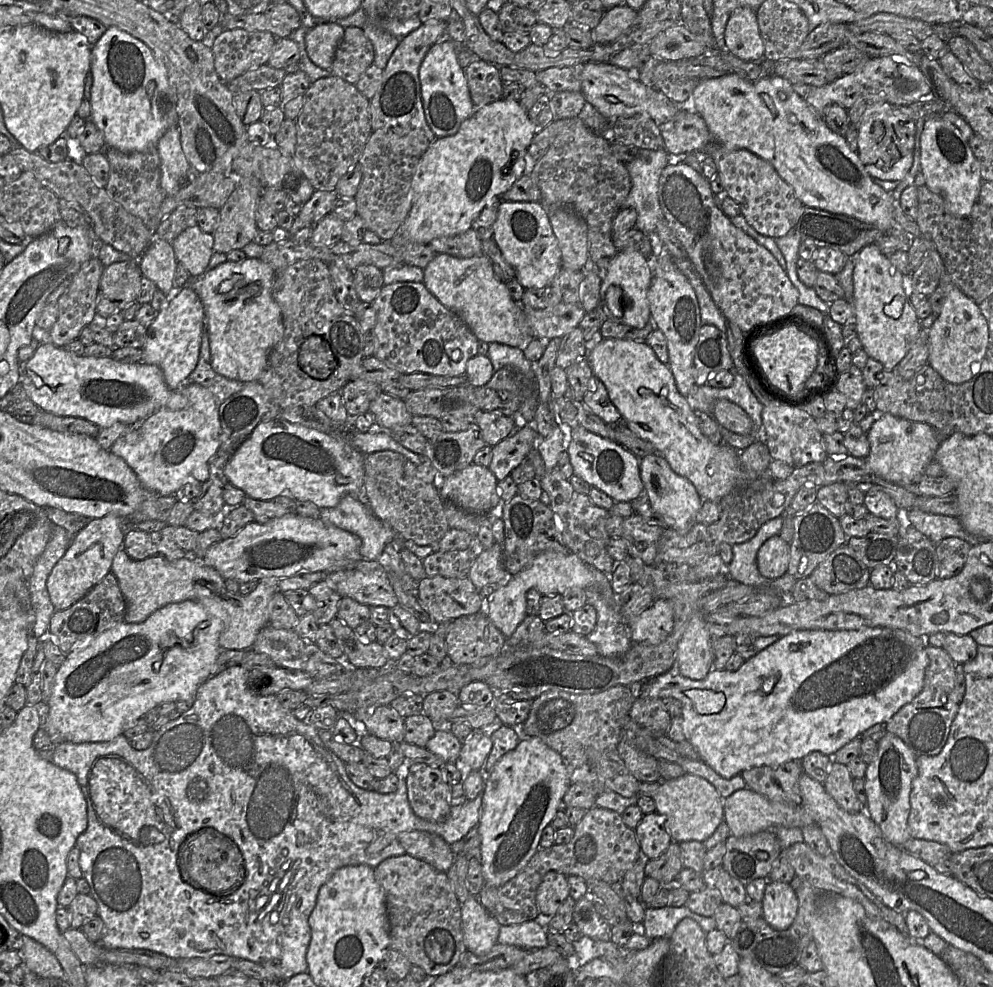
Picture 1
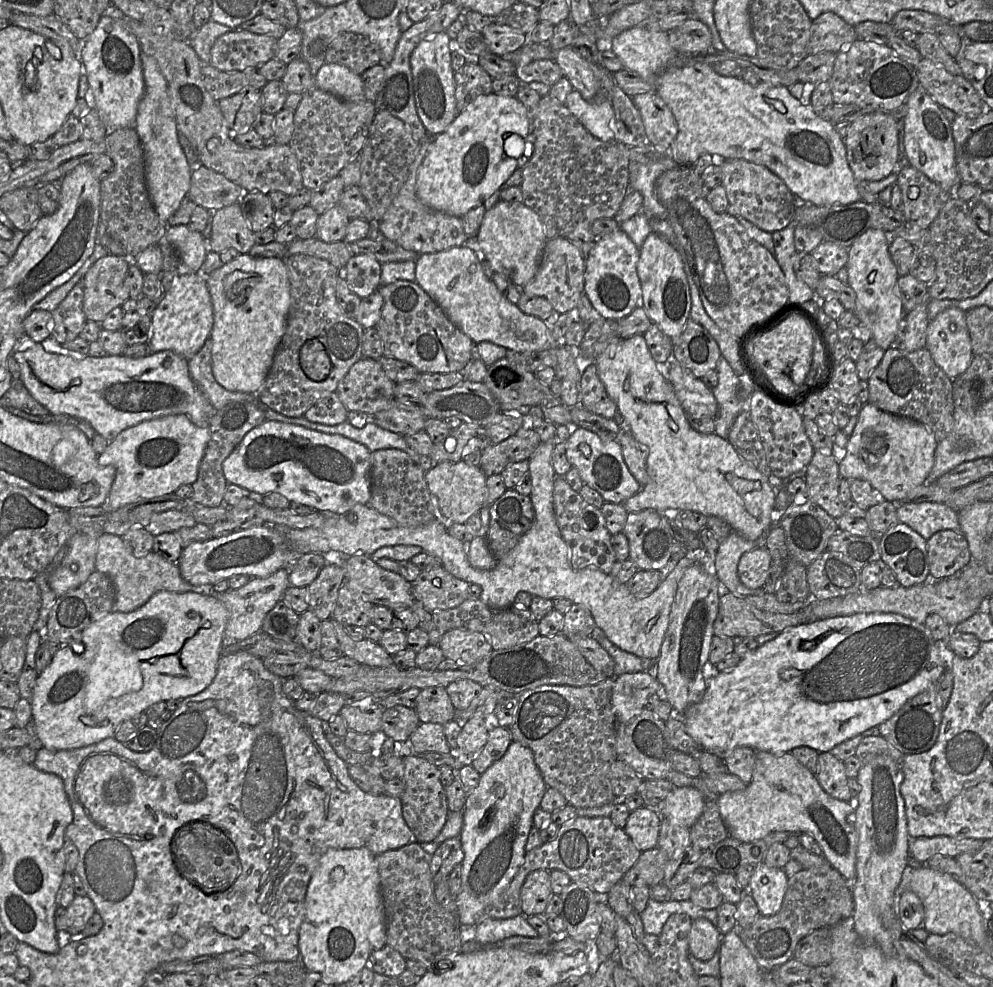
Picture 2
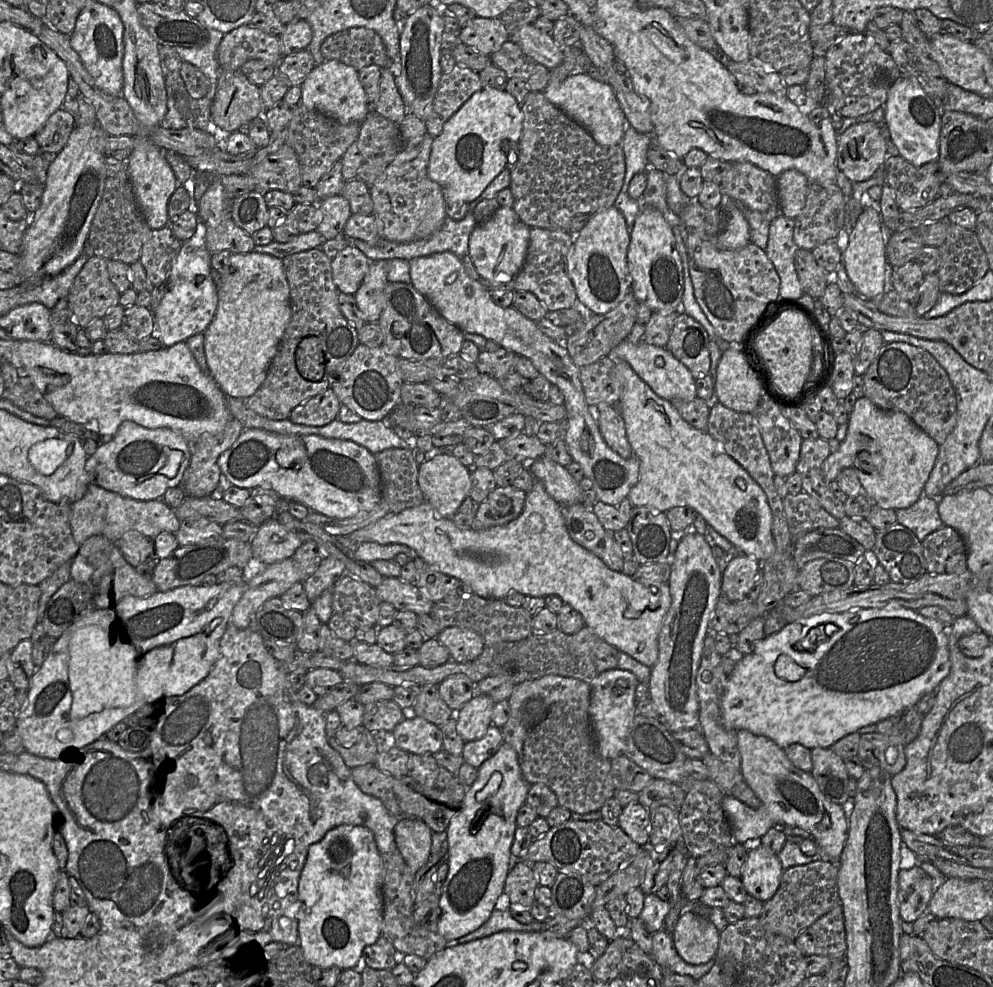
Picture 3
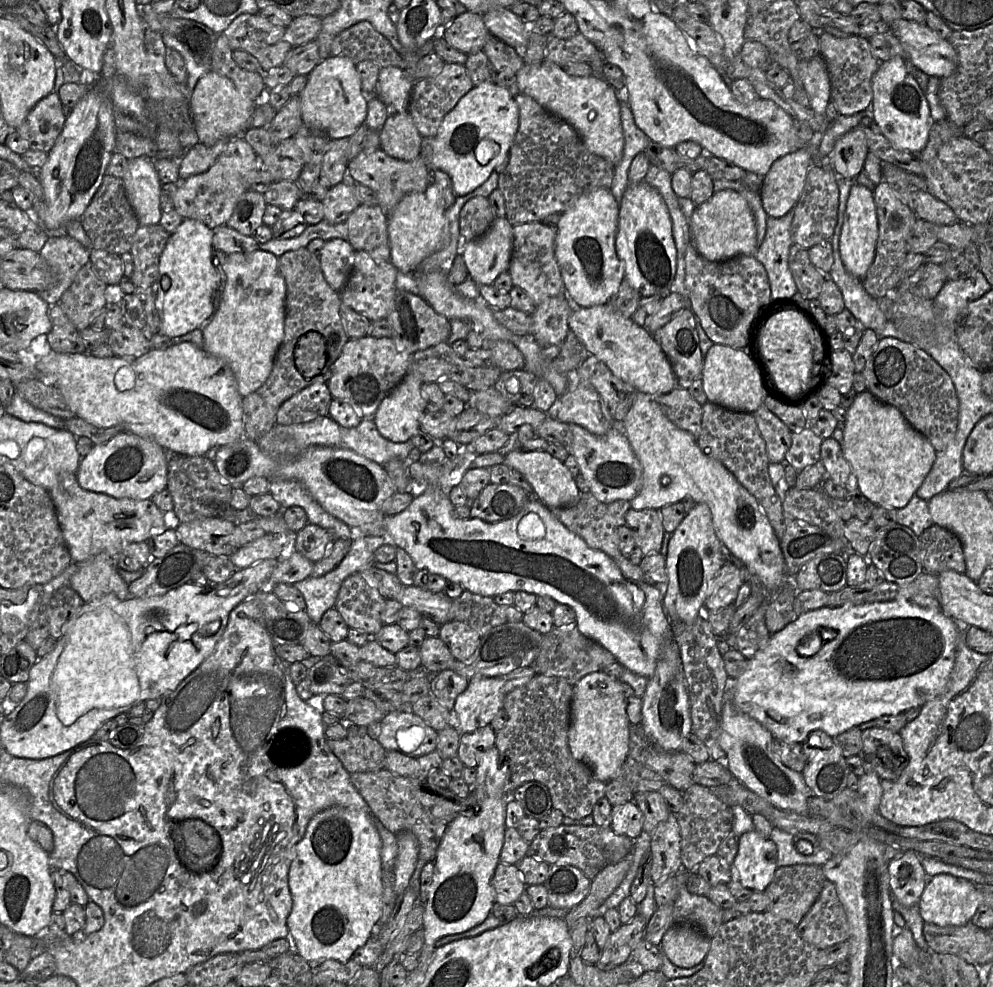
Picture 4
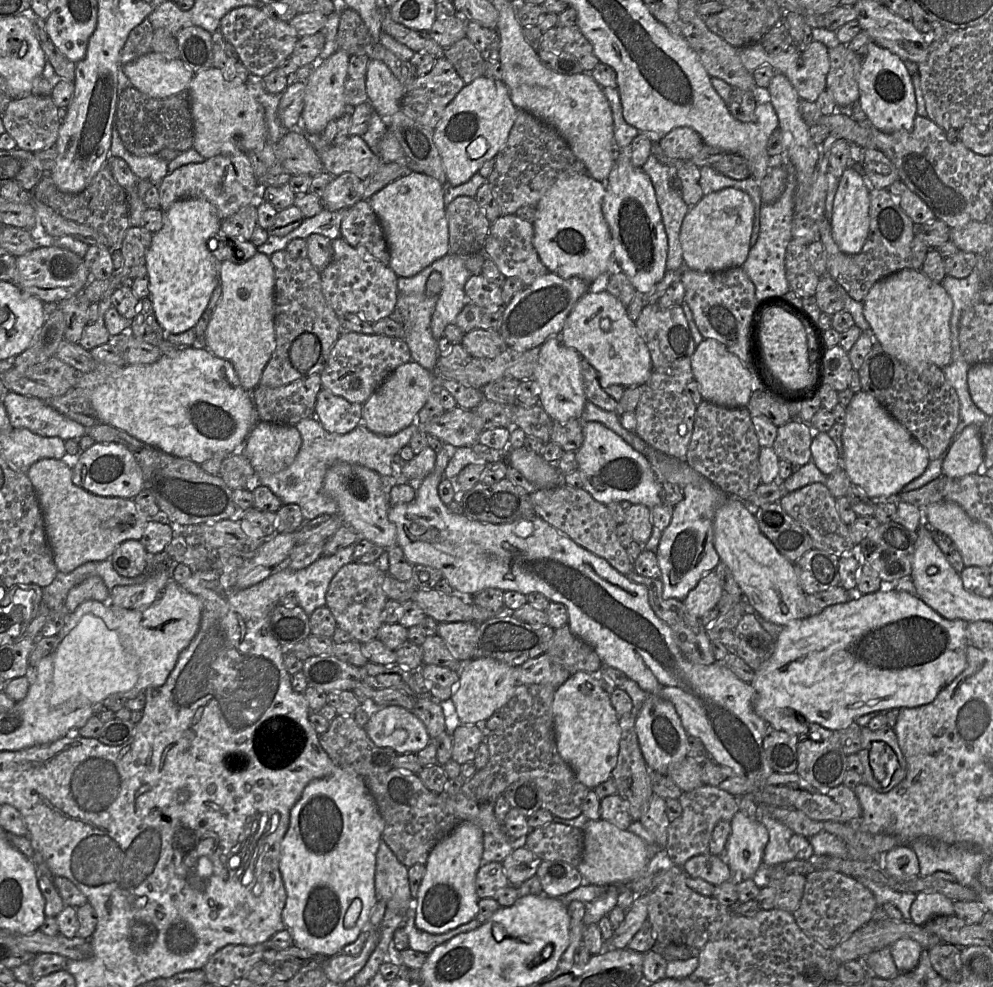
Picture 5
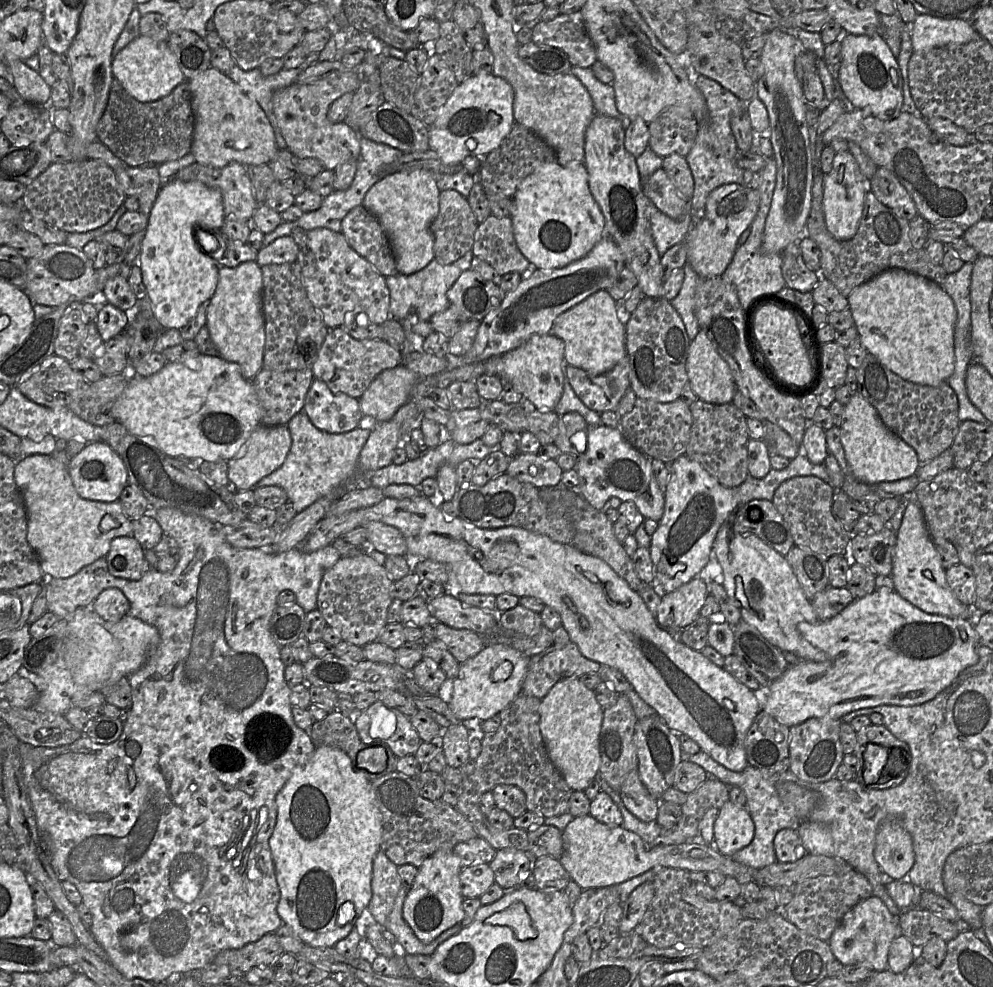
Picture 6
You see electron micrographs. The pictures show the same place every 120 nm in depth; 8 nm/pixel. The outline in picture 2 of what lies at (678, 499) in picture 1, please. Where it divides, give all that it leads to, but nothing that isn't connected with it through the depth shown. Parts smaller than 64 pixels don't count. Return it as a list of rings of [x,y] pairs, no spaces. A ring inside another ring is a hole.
[[[620,414],[614,418],[620,425],[616,441],[620,444],[623,459],[635,479],[640,483],[641,488],[648,482],[647,473],[647,447],[640,444],[632,435],[628,425],[621,418]]]

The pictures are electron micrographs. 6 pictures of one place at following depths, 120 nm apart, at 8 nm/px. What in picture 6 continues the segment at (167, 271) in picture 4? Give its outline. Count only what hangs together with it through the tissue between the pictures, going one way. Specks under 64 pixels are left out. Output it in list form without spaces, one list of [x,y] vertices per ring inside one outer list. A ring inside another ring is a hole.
[[[172,178],[162,184],[148,217],[149,221],[138,261],[143,283],[153,314],[158,322],[165,329],[180,330],[196,316],[199,307],[213,296],[218,284],[218,269],[226,267],[217,264],[207,252],[203,251],[196,238],[197,227],[207,230],[223,227],[226,220],[223,196],[220,190],[209,187],[200,181],[182,181]]]

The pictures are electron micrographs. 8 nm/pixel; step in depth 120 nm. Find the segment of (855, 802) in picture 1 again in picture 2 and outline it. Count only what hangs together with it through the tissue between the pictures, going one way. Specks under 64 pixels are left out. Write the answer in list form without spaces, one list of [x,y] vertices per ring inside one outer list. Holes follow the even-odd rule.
[[[830,752],[819,753],[816,777],[823,790],[831,797],[847,803],[852,798],[844,762]]]

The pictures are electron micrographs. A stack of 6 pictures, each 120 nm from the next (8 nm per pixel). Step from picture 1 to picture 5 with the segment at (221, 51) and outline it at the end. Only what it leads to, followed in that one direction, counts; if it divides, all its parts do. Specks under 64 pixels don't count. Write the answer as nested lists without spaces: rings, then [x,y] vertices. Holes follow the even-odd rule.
[[[242,6],[229,11],[221,19],[219,30],[224,39],[235,48],[240,62],[250,73],[250,78],[256,79],[268,75],[290,57],[299,38],[288,22],[272,19],[261,8],[254,6]]]

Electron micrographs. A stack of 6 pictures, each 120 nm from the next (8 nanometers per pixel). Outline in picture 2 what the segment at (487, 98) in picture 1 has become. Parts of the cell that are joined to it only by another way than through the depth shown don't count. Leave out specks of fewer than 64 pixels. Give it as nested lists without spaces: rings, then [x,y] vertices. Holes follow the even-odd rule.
[[[469,60],[454,73],[457,114],[480,95],[493,92],[493,78],[475,61]]]

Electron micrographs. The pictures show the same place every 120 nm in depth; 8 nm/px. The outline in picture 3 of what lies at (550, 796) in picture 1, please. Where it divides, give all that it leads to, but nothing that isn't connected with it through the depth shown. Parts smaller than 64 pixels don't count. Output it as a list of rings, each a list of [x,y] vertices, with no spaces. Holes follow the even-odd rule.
[[[503,743],[477,770],[477,779],[467,789],[460,808],[452,816],[446,830],[448,873],[439,895],[441,914],[437,925],[447,942],[475,931],[488,920],[498,898],[504,893],[505,879],[512,863],[519,860],[511,855],[511,845],[517,828],[517,813],[525,804],[530,784],[522,775],[517,753],[509,744]]]

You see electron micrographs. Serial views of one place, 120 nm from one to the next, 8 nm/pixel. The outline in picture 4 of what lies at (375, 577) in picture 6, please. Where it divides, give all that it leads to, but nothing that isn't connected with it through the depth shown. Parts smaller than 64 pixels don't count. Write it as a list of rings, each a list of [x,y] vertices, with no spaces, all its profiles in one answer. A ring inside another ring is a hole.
[[[354,573],[342,582],[334,607],[349,628],[375,636],[383,626],[381,613],[385,601],[360,573]]]

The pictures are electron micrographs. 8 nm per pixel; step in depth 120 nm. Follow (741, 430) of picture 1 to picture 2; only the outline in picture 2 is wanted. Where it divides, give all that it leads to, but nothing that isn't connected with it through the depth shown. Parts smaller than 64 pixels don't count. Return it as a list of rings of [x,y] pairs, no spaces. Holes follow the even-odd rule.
[[[672,353],[666,362],[669,362],[669,381],[684,411],[695,417],[714,418],[718,404],[712,389],[683,368]]]

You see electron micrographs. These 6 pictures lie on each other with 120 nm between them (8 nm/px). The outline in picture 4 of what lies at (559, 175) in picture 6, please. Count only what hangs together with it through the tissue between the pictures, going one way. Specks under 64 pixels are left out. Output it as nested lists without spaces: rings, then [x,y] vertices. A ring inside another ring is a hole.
[[[599,188],[580,196],[556,226],[555,256],[567,297],[577,306],[591,307],[608,303],[624,280],[624,263],[619,259],[615,240],[619,203],[611,189]]]

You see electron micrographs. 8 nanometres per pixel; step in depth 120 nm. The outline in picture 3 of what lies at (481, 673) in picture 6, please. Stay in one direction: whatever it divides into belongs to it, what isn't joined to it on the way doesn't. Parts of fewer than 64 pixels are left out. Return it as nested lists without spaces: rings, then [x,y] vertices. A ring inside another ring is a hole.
[[[477,693],[455,712],[457,732],[464,742],[481,739],[492,725],[495,703],[487,695]]]

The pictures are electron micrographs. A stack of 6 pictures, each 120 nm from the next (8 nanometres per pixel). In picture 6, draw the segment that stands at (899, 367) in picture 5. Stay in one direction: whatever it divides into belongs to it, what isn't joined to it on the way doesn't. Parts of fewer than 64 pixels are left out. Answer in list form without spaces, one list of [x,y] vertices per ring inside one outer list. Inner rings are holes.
[[[868,353],[857,369],[857,386],[858,393],[876,409],[883,424],[916,451],[920,464],[929,463],[951,447],[960,420],[957,395],[947,381],[938,386],[920,385],[906,381],[889,370],[874,355]]]

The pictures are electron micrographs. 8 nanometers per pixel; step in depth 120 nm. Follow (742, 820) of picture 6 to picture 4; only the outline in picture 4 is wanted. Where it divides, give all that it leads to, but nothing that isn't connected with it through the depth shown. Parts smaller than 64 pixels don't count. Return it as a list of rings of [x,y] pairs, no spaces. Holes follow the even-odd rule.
[[[755,830],[742,834],[732,867],[735,877],[745,888],[765,891],[778,868],[775,843]]]

